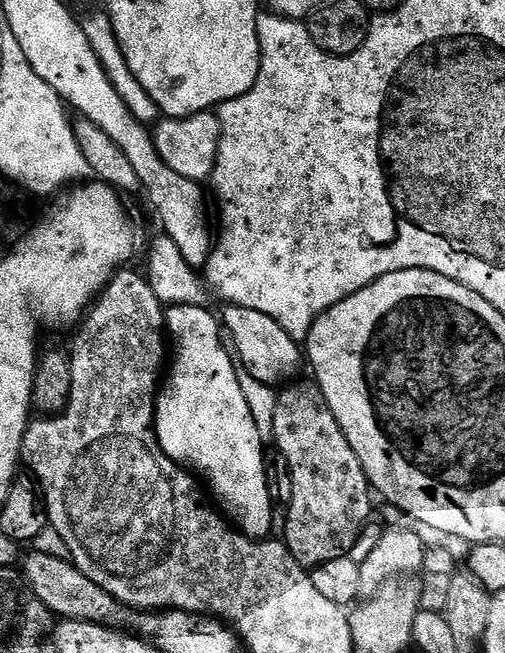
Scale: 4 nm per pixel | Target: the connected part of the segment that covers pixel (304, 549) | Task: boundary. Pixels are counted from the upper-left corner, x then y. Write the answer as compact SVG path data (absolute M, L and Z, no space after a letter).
M311 379L303 380L289 383L277 395L274 406L274 448L284 455L288 472L292 475L292 497L288 500L288 521L284 524L282 540L296 561L303 568L311 570L353 551L351 548L355 546L372 512L373 493L362 462L358 462L358 454L354 454L342 426L338 426L338 418L334 418L334 410L330 410L320 385Z

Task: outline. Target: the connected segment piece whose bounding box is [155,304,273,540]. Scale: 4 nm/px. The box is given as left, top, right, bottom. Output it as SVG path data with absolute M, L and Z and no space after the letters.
M177 304L167 309L166 332L176 357L173 360L171 357L166 379L158 392L156 437L174 463L187 466L193 473L208 479L213 494L220 499L219 507L239 531L251 540L263 540L273 535L272 492L268 489L268 472L264 469L266 446L260 440L258 426L254 426L254 414L250 414L242 386L238 386L237 361L224 348L221 321L217 317L215 320L206 309L199 304Z

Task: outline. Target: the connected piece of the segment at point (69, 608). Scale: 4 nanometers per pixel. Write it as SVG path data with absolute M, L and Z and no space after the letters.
M35 550L24 560L22 575L32 587L32 593L57 617L65 620L89 620L95 624L109 626L123 625L123 620L130 615L129 609L115 600L109 592L102 590L82 570L78 570L71 559L59 560L50 554L42 554Z

